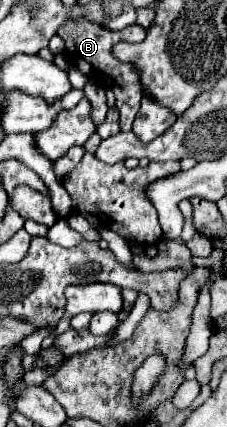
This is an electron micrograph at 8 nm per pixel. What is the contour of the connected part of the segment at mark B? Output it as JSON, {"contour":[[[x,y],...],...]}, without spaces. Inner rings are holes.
{"contour":[[[67,22],[67,26],[63,26],[63,30],[59,30],[59,36],[65,40],[65,58],[77,66],[89,80],[97,80],[103,82],[105,86],[109,86],[115,92],[115,106],[119,110],[119,126],[121,132],[131,132],[133,130],[133,120],[139,112],[139,102],[143,96],[143,88],[139,82],[139,70],[133,64],[121,62],[113,56],[113,46],[117,42],[141,42],[145,38],[147,30],[139,24],[131,24],[119,32],[115,30],[107,30],[101,28],[93,22]]]}

